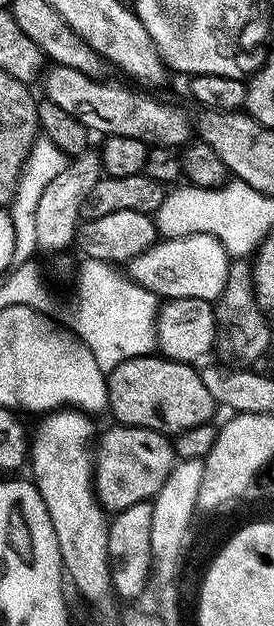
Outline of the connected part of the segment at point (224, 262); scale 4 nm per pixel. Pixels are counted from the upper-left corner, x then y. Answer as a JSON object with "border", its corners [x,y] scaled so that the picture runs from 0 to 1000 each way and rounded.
{"border":[[[719,372],[675,379],[584,382],[482,414],[467,441],[595,479],[661,474],[785,481],[832,449],[843,412],[792,380]]]}

